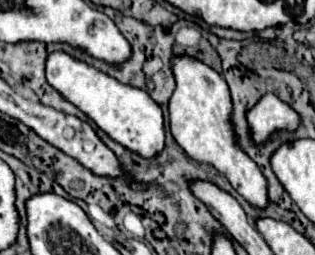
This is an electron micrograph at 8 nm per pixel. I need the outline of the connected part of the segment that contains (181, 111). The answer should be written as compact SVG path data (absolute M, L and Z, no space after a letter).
M174 55L172 71L176 77L176 89L170 97L170 131L176 143L192 159L216 167L252 207L266 209L270 203L266 177L262 175L258 165L234 145L232 139L232 127L228 123L232 101L224 77L190 55Z

